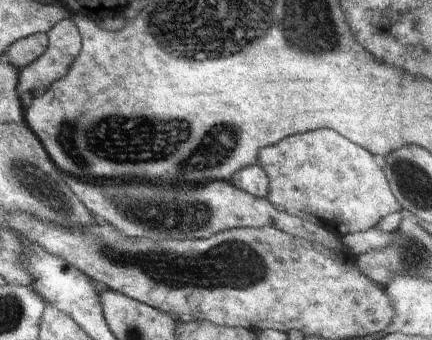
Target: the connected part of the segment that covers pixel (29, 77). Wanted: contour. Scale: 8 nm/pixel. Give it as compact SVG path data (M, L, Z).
M73 17L61 20L47 32L49 43L44 54L19 71L17 88L19 94L28 91L32 94L43 93L53 82L59 81L66 76L70 65L81 51L81 36L74 19Z

